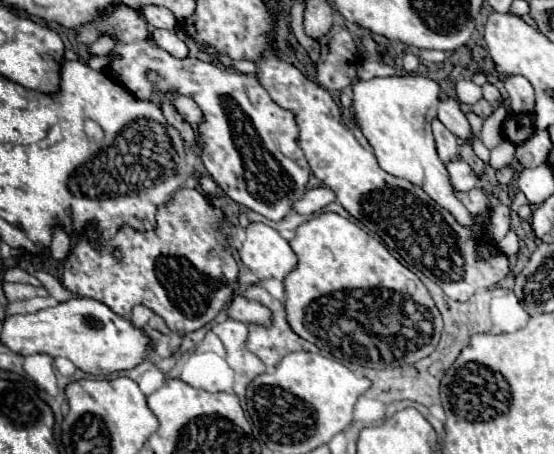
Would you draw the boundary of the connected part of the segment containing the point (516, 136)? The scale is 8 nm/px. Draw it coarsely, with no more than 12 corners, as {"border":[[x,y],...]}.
{"border":[[511,113],[503,135],[523,145],[535,135],[531,113]]}

